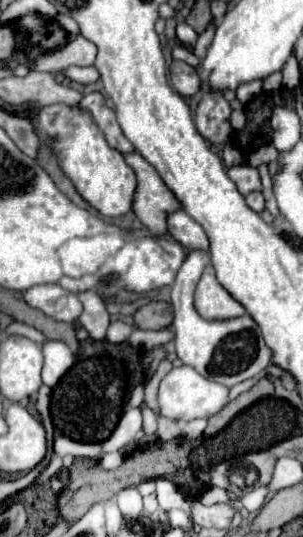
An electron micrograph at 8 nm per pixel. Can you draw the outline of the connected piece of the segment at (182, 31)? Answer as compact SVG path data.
M178 22L176 24L176 38L184 44L184 46L194 46L196 44L196 38L198 38L198 34L194 32L194 28L190 28L186 22Z

